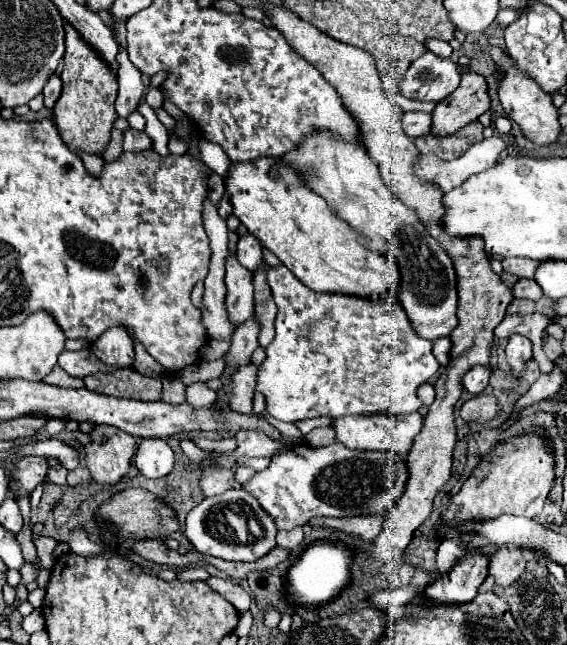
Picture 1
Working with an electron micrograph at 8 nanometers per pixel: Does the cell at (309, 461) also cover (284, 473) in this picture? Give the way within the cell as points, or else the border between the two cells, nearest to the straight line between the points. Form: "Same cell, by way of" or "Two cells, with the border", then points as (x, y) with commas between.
Same cell, by way of (300, 469)

